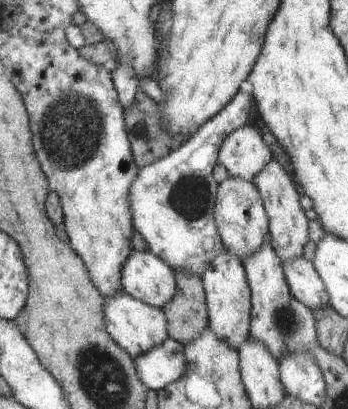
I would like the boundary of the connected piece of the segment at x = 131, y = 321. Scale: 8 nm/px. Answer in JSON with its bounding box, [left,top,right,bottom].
[104,291,170,359]

